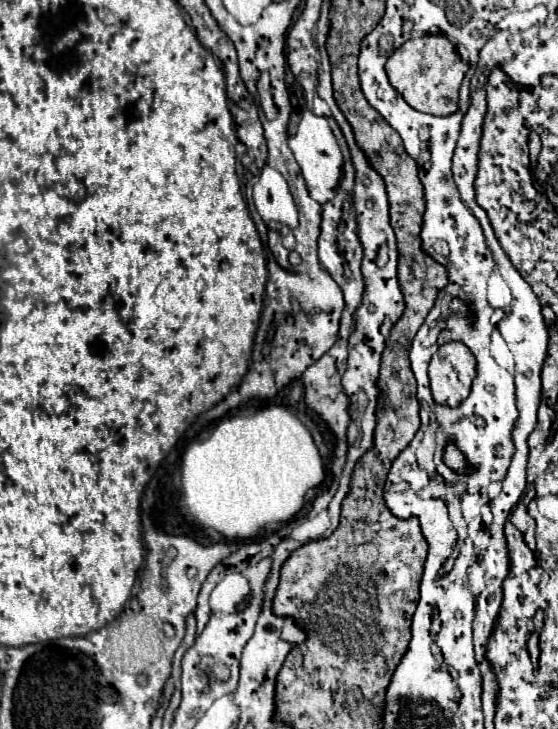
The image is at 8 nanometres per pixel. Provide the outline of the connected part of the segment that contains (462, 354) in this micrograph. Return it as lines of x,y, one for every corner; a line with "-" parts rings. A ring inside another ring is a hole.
459,341
445,343
429,365
433,399
447,407
457,407
471,391
475,379
475,357

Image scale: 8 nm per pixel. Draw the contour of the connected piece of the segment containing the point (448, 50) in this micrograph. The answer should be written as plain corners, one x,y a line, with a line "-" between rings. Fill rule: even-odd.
423,35
403,43
389,57
387,75
391,85
407,99
413,109
431,115
451,115
457,111
457,97
467,65
459,59
455,47
443,35

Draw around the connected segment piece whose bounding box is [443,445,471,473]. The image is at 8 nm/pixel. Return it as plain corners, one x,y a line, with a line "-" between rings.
447,445
447,447
445,447
443,461
445,461
445,465
449,465
451,469
455,469
455,471
459,471
459,473
469,473
469,471
471,471
471,469
467,467
463,455
459,453
459,449
457,449
455,445

